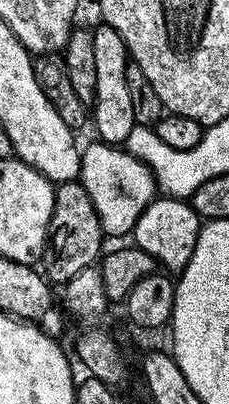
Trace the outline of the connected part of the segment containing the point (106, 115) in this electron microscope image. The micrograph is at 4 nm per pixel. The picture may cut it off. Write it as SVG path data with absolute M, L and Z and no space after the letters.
M103 23L97 25L92 38L94 39L94 64L98 71L98 83L90 106L90 121L91 124L96 124L95 136L99 140L103 141L105 145L120 147L125 144L131 129L137 125L126 79L130 58L128 49L124 46L124 40L118 35L118 31L114 31L114 27Z

